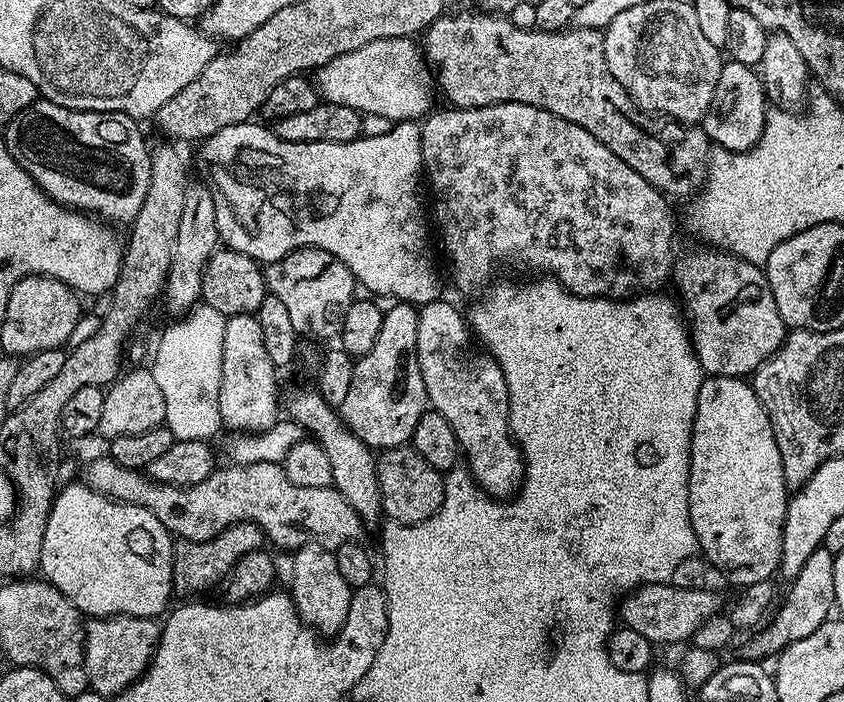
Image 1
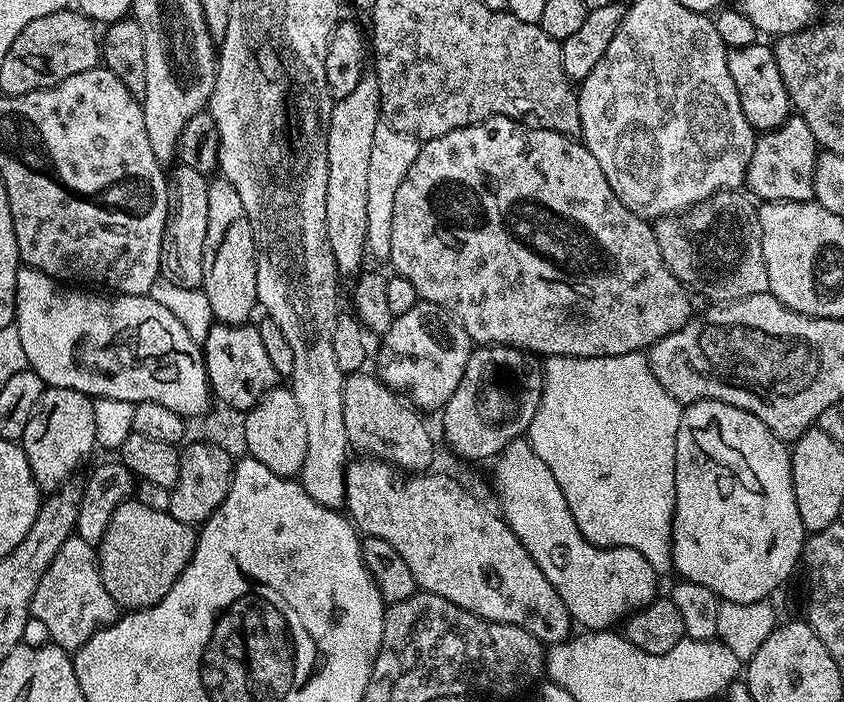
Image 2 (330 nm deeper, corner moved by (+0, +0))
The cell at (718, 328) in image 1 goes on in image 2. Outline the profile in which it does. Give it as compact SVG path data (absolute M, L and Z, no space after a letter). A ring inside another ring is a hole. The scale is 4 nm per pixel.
M491 116L482 122L474 122L470 126L462 126L458 130L450 130L450 134L442 134L433 140L423 141L418 150L418 158L414 158L414 164L410 170L406 170L406 178L402 178L402 186L398 186L398 194L394 194L394 214L390 222L390 254L387 263L392 264L391 271L397 276L406 278L410 286L414 286L417 297L425 304L433 304L442 310L446 310L466 330L466 334L472 339L473 345L487 346L490 344L505 344L511 348L519 348L525 352L531 352L540 358L549 356L617 356L618 354L630 354L647 350L662 338L674 334L682 326L686 326L693 319L692 300L688 288L680 283L678 278L666 266L662 253L655 240L653 225L645 217L634 214L627 204L621 202L618 194L610 190L610 182L606 182L606 174L602 174L602 166L598 166L598 158L590 154L590 150L579 139L564 136L561 132L551 132L545 128L529 126L521 121L513 120L510 116Z

